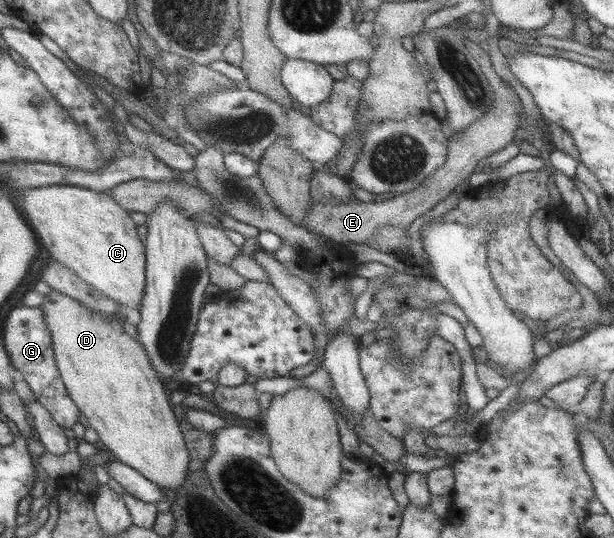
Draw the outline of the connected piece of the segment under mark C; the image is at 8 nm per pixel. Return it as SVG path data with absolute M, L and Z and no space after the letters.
M51 184L25 190L20 207L41 246L50 251L53 260L60 261L97 291L120 303L124 311L127 308L140 308L142 293L146 288L146 244L141 241L130 212L123 209L109 192Z

